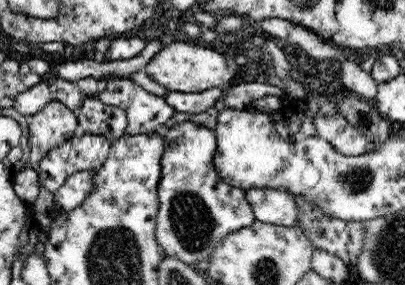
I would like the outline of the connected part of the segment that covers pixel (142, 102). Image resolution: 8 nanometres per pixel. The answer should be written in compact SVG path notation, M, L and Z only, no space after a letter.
M130 77L107 78L105 89L92 97L126 112L127 125L123 135L158 132L164 122L174 115L174 108L162 96L148 92Z

